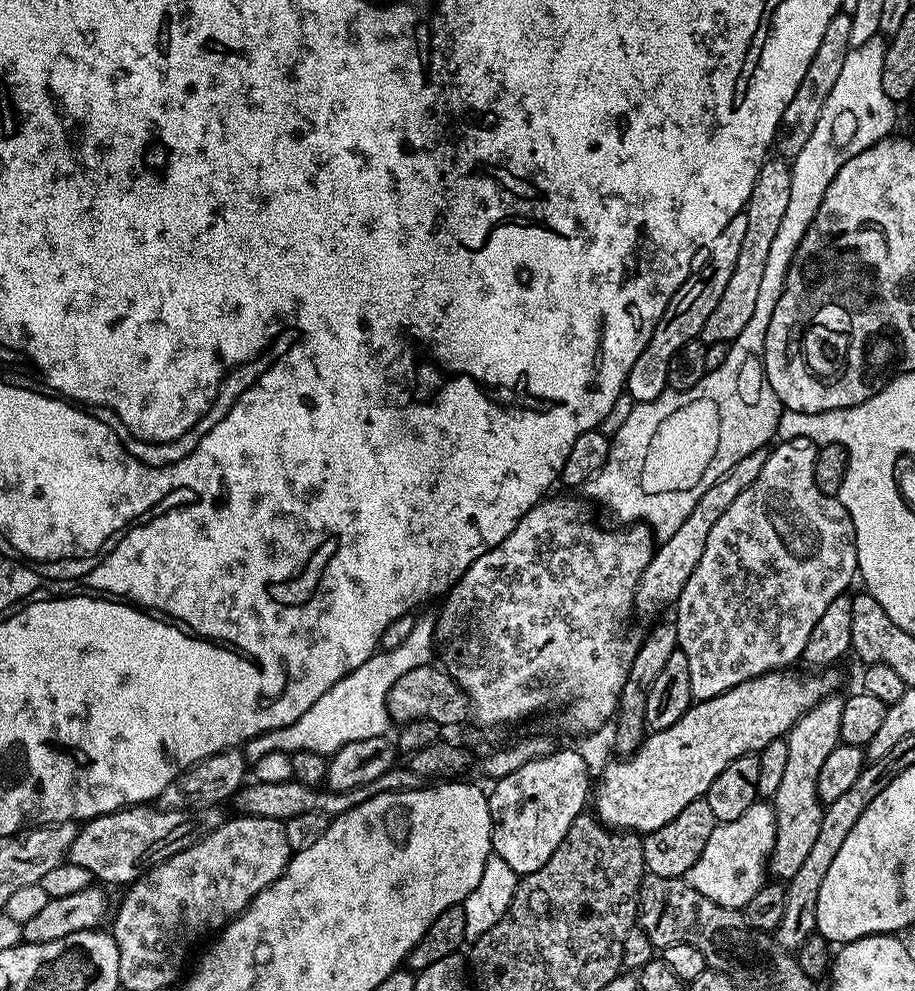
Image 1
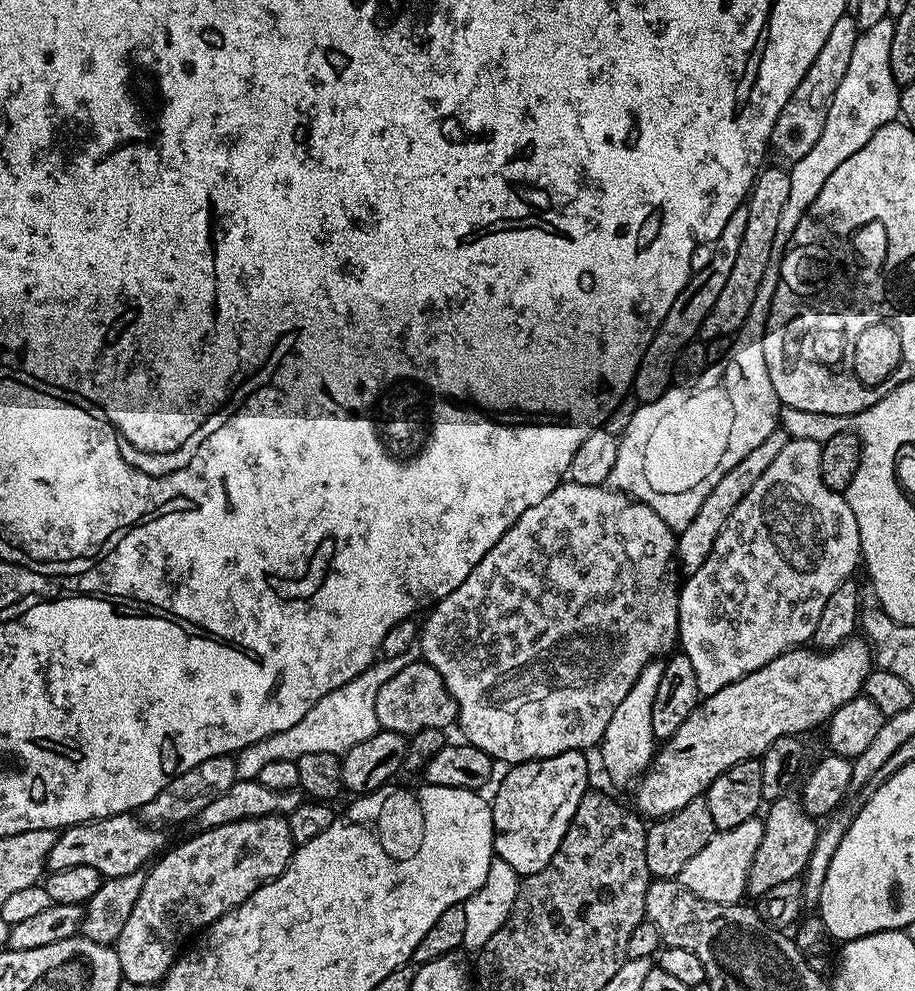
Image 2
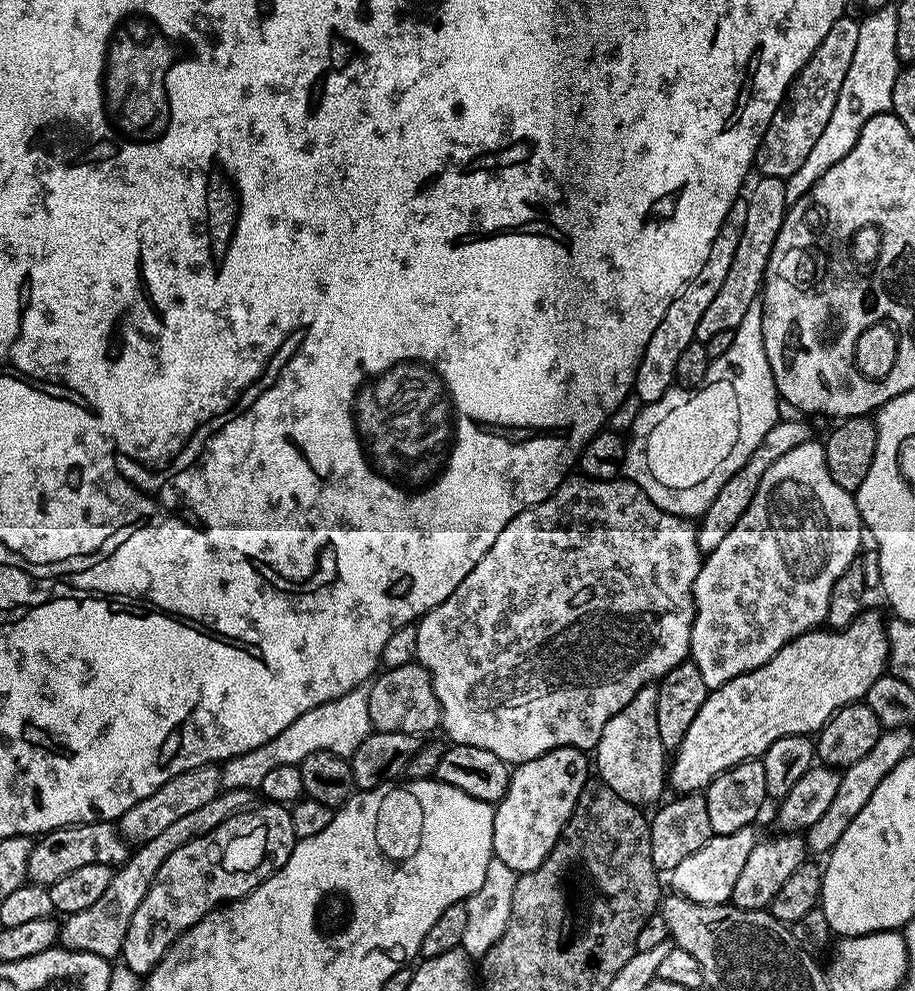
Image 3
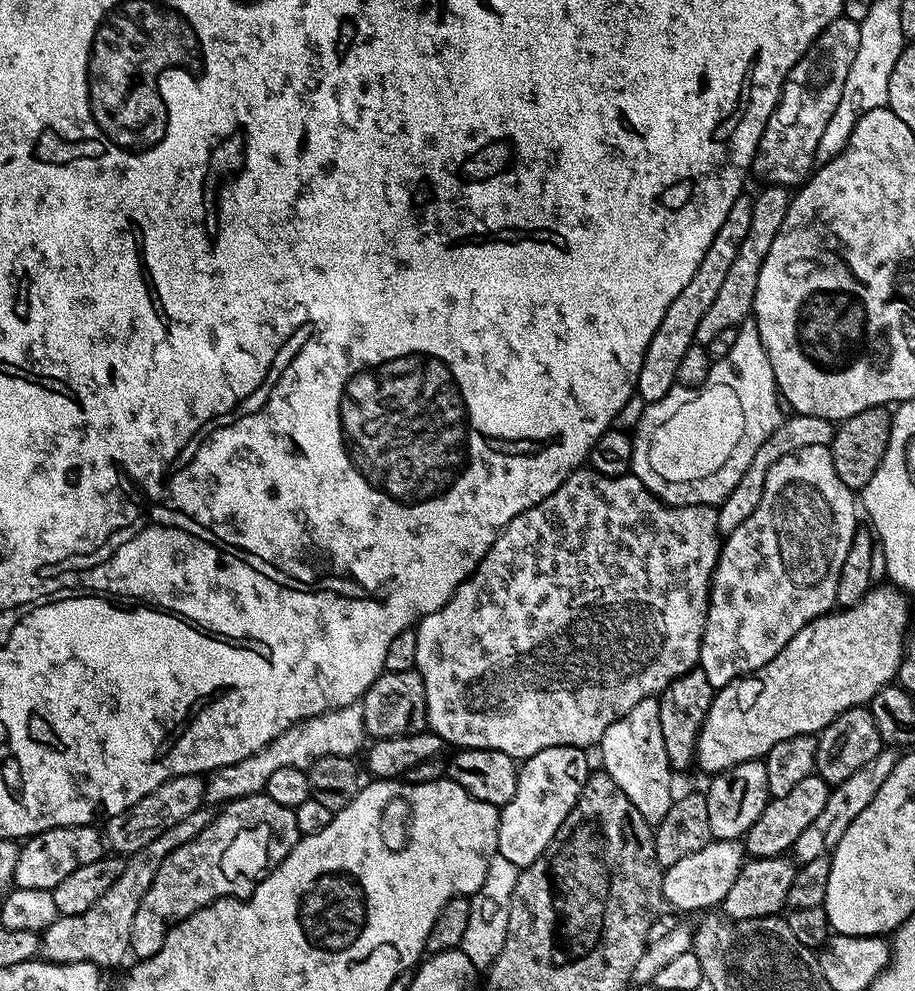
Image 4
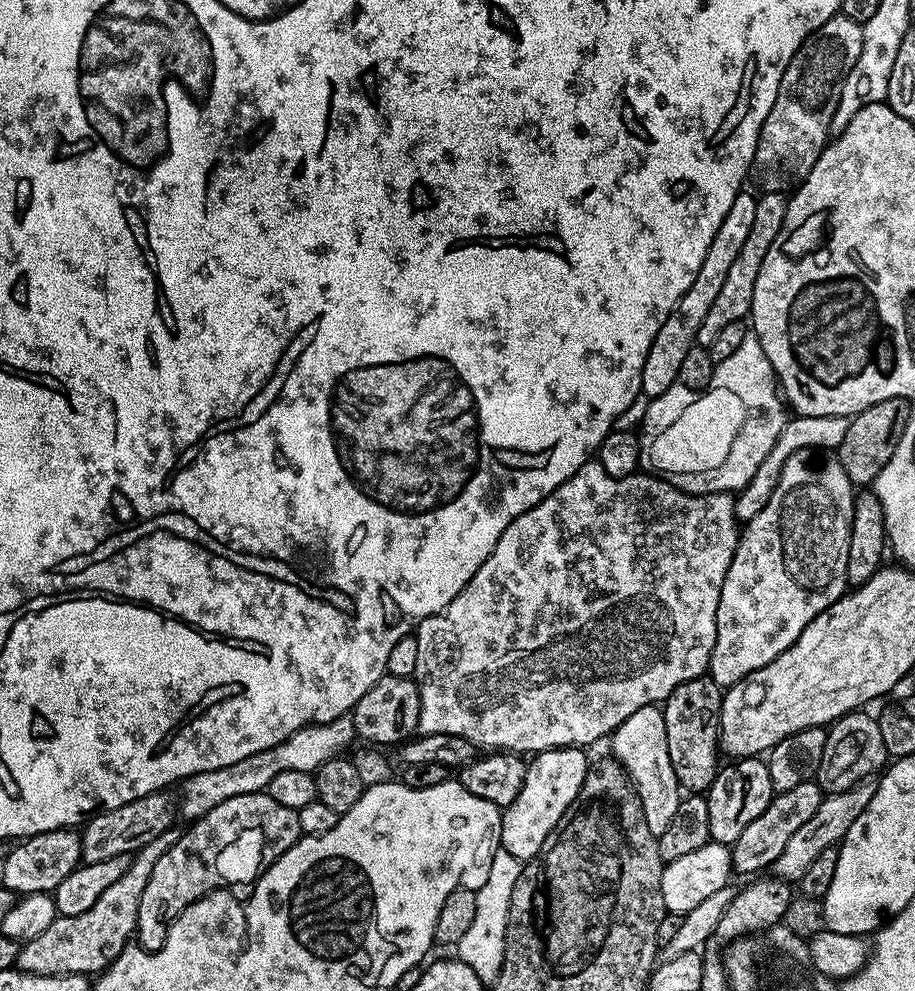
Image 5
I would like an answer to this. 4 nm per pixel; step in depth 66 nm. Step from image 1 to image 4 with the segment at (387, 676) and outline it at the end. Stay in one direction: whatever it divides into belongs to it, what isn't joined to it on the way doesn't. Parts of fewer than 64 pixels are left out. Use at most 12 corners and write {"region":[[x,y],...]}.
{"region":[[359,702],[299,720],[250,758],[217,768],[204,799],[259,796],[286,766],[355,757],[366,744]]}

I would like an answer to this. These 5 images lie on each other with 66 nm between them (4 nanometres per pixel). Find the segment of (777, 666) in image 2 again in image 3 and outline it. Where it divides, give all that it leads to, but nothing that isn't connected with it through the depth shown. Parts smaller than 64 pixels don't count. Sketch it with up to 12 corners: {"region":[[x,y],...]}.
{"region":[[885,617],[804,632],[709,691],[670,784],[819,733],[888,668]]}

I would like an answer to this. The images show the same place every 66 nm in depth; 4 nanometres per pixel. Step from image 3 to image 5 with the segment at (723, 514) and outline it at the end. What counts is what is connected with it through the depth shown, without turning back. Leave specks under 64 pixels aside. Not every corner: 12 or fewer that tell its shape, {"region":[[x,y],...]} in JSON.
{"region":[[801,416],[785,423],[754,478],[735,493],[737,521],[752,520],[790,454],[836,450],[849,417]]}

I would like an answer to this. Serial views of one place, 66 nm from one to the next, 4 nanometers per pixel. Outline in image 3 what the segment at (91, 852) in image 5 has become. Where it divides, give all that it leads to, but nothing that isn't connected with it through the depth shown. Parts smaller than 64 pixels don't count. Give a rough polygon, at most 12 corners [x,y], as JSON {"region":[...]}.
{"region":[[203,764],[142,798],[118,821],[139,846],[222,790]]}

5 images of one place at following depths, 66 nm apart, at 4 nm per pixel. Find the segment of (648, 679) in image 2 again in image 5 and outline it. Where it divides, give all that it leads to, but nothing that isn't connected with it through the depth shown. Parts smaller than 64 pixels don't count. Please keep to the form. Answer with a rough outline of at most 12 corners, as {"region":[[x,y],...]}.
{"region":[[663,707],[634,710],[610,737],[650,834],[670,827],[682,789]]}

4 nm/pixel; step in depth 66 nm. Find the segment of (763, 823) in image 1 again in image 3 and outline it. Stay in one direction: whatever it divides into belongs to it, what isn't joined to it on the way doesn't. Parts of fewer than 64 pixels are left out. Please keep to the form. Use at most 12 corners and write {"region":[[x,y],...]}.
{"region":[[755,827],[713,834],[670,873],[671,891],[727,904]]}

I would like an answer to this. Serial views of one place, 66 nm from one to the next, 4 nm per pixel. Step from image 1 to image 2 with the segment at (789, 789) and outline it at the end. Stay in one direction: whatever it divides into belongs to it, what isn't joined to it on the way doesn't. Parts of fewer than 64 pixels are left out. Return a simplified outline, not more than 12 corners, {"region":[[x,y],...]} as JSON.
{"region":[[792,794],[763,817],[747,895],[803,877],[817,821]]}

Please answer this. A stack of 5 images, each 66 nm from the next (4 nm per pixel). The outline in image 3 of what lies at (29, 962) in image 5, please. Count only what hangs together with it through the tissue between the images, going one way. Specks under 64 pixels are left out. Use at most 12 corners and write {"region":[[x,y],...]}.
{"region":[[224,788],[115,869],[98,902],[63,917],[59,947],[119,957],[162,862],[254,804]]}

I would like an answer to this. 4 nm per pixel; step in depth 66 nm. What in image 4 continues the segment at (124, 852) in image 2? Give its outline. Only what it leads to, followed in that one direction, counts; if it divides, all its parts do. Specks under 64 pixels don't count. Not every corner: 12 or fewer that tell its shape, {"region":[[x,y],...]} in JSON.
{"region":[[99,827],[27,837],[12,884],[51,892],[106,856]]}

